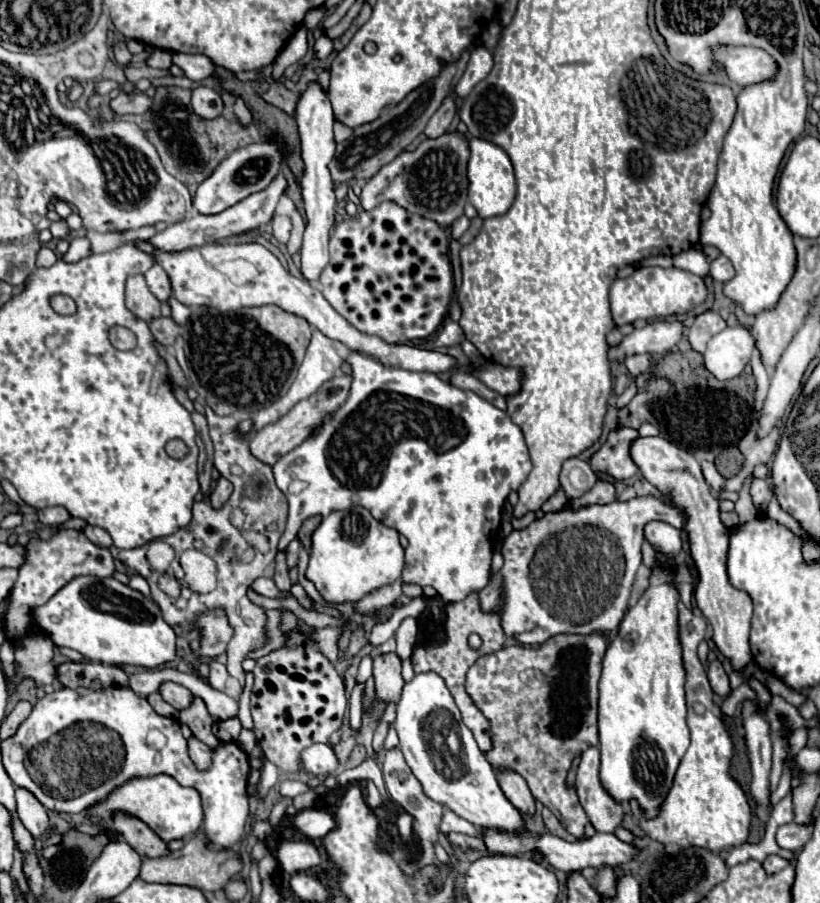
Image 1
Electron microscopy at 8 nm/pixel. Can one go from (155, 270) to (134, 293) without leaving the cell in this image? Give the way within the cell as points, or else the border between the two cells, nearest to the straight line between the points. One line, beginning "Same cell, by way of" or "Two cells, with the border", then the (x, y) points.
Two cells, with the border (143, 274), (147, 286), (149, 287), (149, 290), (151, 290), (151, 292), (161, 301), (162, 315)

